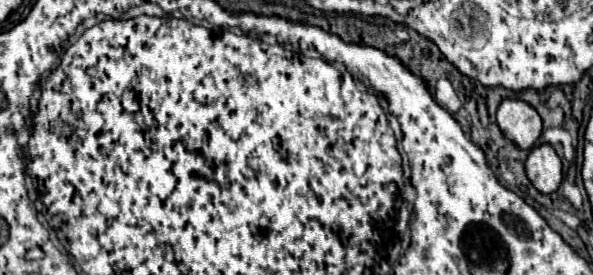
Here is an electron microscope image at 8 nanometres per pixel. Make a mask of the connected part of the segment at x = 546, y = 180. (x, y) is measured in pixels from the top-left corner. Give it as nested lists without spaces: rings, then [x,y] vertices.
[[[542,144],[530,150],[526,160],[526,176],[542,194],[552,194],[562,182],[562,162],[552,146]]]

